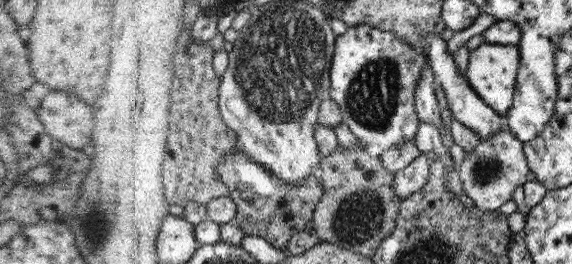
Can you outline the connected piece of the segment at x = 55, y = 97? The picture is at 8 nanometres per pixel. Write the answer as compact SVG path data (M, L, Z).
M51 91L40 99L38 117L46 132L58 142L82 149L95 127L91 106L66 91Z

